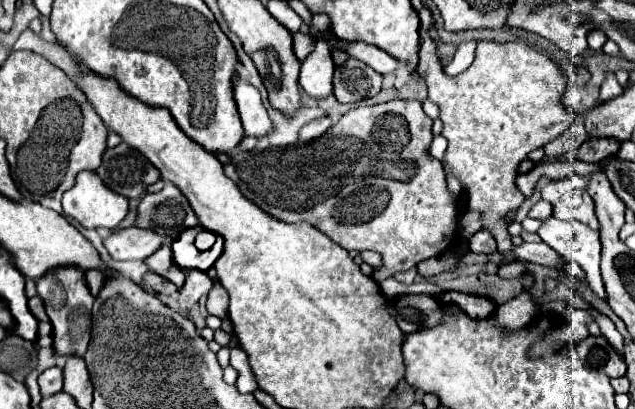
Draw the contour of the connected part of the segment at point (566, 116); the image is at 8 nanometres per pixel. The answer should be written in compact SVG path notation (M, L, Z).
M425 37L421 43L417 71L429 87L429 99L439 105L439 119L443 121L443 137L449 141L449 147L441 161L445 167L445 175L447 177L453 175L461 181L461 187L467 197L467 209L483 213L481 215L483 229L487 229L493 235L499 253L503 255L501 265L507 265L513 261L513 247L515 247L507 231L509 227L507 213L517 211L525 201L525 195L515 185L515 179L519 175L517 167L521 165L521 161L527 159L531 151L551 143L553 139L563 135L563 131L573 123L573 115L561 101L563 91L569 85L569 77L555 61L551 61L547 55L543 55L541 51L523 41L509 41L509 43L481 41L477 45L477 55L471 67L465 69L461 75L449 77L441 69L441 61L435 53L435 43L431 37Z

